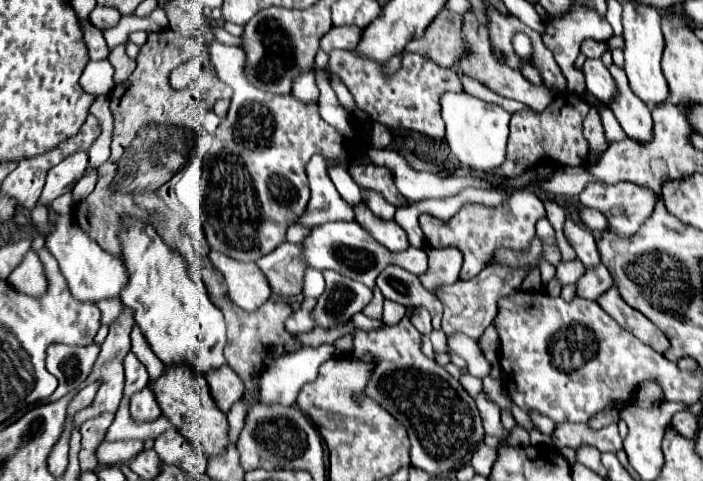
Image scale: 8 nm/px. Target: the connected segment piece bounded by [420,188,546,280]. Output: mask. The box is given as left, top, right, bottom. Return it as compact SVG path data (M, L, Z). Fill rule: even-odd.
M522 188L508 194L508 198L494 208L484 204L464 204L460 212L450 220L438 220L430 214L422 214L420 228L430 248L454 246L464 254L460 280L470 280L492 260L496 248L512 248L512 250L528 248L530 240L534 238L534 224L544 216L546 216L544 202L534 192Z

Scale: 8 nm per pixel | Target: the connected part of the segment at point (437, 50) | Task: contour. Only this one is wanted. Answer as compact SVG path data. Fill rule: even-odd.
M442 10L426 28L424 36L406 44L406 52L416 52L432 58L442 66L456 66L470 54L466 40L462 40L462 16L450 10Z

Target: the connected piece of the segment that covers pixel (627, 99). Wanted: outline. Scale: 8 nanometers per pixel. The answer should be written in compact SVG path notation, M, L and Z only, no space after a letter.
M610 64L608 70L614 76L614 82L618 84L618 100L610 104L610 110L614 112L620 126L630 138L648 142L652 136L652 116L650 116L648 104L642 104L642 100L638 100L638 96L630 92L624 68Z

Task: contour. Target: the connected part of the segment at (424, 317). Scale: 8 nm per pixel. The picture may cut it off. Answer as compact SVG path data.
M418 308L416 310L416 314L414 314L414 318L412 318L412 324L416 326L416 330L420 332L420 334L430 334L432 332L432 326L430 326L430 314L426 314L426 310L424 308Z

